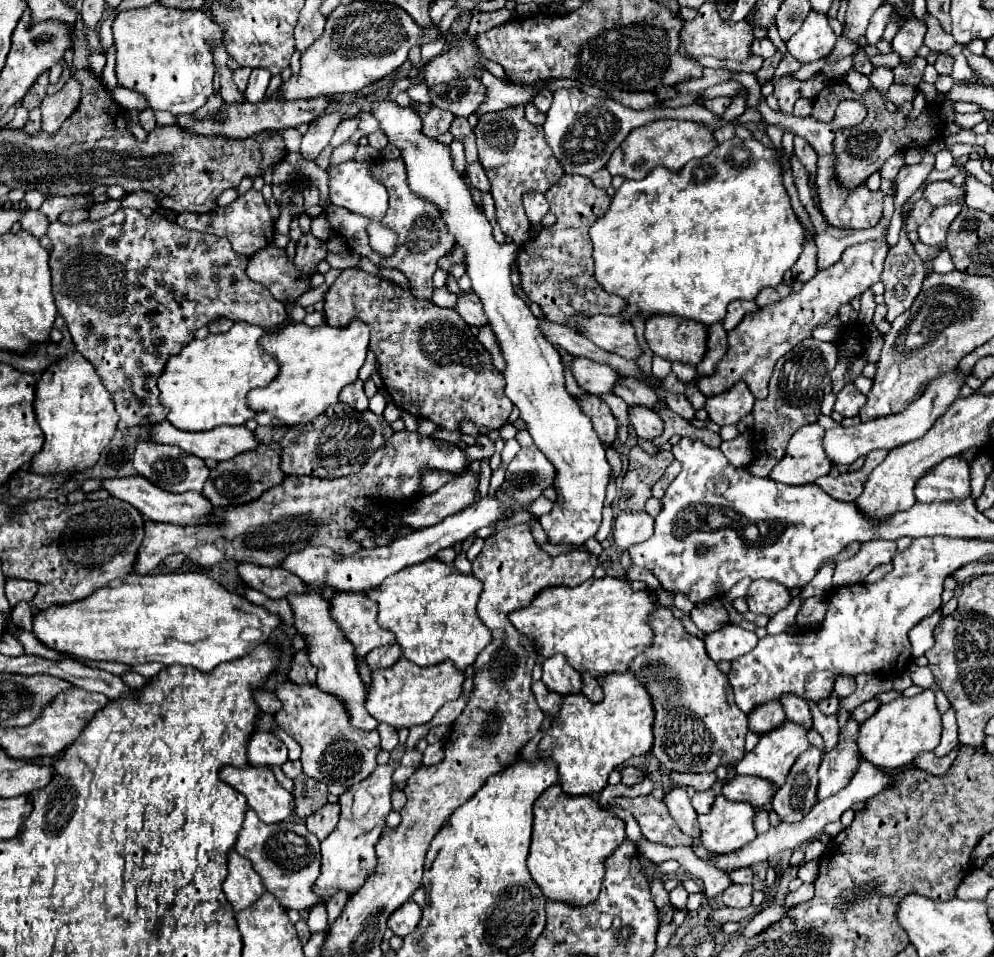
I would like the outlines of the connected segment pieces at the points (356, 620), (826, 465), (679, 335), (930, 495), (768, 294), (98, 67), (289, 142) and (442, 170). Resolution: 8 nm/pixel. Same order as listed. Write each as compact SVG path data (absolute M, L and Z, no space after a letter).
M337 592L331 598L331 616L343 626L347 640L355 646L355 656L363 658L373 648L395 642L391 630L377 624L377 602L361 592Z
M819 424L799 428L787 444L785 458L775 466L769 478L797 486L829 474L833 462L823 450L823 434L825 430Z
M649 316L645 322L645 340L653 354L697 366L707 350L707 328L695 320L679 316Z
M951 456L947 460L941 460L935 464L935 468L929 468L927 474L923 474L923 480L915 486L915 496L919 502L933 502L933 500L961 500L961 496L969 496L969 464L961 456Z
M765 288L765 290L757 296L755 304L757 304L759 308L763 308L763 306L769 306L771 302L777 302L777 300L781 300L781 294L779 294L775 288Z
M103 54L89 55L87 68L96 76L101 77L106 64L106 56Z
M287 128L287 130L279 130L279 134L283 134L285 138L285 146L289 152L299 152L299 146L301 146L301 134L293 128Z
M381 100L375 102L371 114L379 120L381 130L389 138L389 144L395 144L403 150L409 188L441 208L449 232L467 252L465 268L473 282L473 292L483 302L491 330L499 340L501 352L507 362L505 394L519 408L519 418L525 422L527 432L555 468L553 486L559 496L553 510L541 516L539 522L551 544L581 546L591 536L595 536L601 526L601 512L611 466L605 458L605 446L599 442L591 420L581 412L577 400L565 390L563 364L557 348L543 340L543 334L539 332L539 320L513 292L509 272L511 264L515 262L517 246L513 242L501 246L493 240L489 220L475 206L471 192L463 182L463 176L453 168L451 148L447 144L435 142L433 138L427 138L421 132L421 118L411 108L401 108L395 102Z

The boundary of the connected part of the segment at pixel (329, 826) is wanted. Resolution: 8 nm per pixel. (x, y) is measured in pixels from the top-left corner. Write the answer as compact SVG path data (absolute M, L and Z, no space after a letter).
M325 804L317 812L313 812L305 820L305 824L307 824L307 830L313 832L319 840L325 840L337 826L337 820L339 820L339 804Z

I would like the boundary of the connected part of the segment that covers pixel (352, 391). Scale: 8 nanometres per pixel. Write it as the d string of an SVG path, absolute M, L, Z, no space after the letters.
M357 380L355 384L349 384L343 392L341 392L341 402L355 408L357 412L365 412L369 410L369 398L363 392L363 382Z

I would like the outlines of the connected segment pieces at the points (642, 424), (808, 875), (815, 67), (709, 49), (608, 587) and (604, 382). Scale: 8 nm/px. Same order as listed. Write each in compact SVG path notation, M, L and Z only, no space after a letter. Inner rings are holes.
M629 406L629 422L637 436L645 440L653 440L663 434L663 420L647 406Z
M817 860L804 862L798 869L797 877L803 883L813 884L819 874L819 863Z
M824 58L809 64L805 64L799 70L792 73L792 75L801 81L807 80L811 78L814 73L818 73L827 63L827 58Z
M705 2L697 10L697 16L683 24L679 40L683 42L685 50L695 58L707 54L707 56L715 56L719 60L725 60L725 58L729 58L729 60L747 60L749 58L749 46L751 46L751 40L753 40L753 32L751 32L751 28L745 20L725 24L723 20L719 20L717 6L713 2Z
M605 576L599 580L591 578L575 588L545 588L527 608L511 612L509 620L521 634L525 634L533 642L537 654L541 654L543 658L549 658L553 654L563 654L577 672L591 672L591 676L597 678L611 672L627 672L633 658L643 654L653 644L649 614L655 608L657 606L653 602L651 592L647 590L633 592L627 580Z
M573 356L571 372L577 384L591 394L605 394L619 382L619 374L607 366L593 360L585 360L583 356Z

